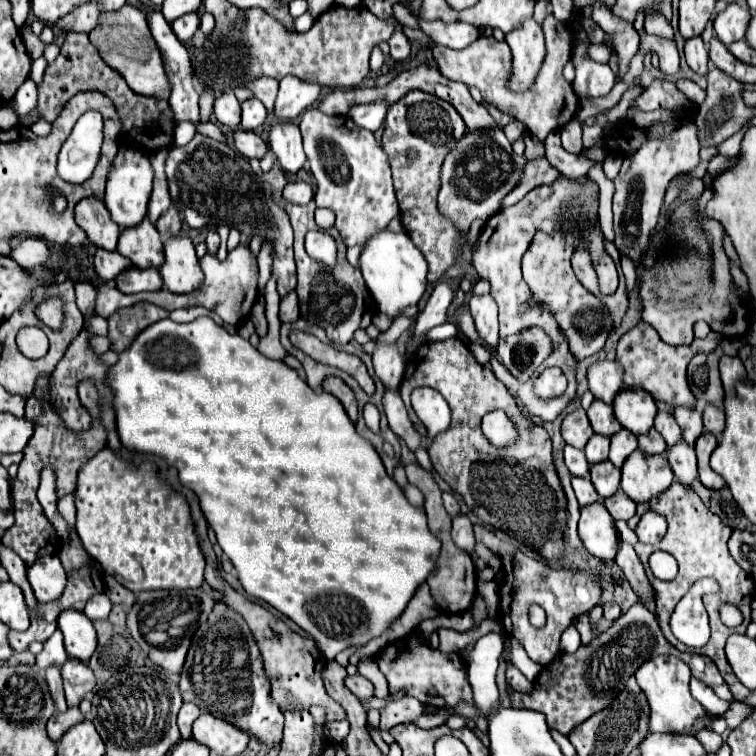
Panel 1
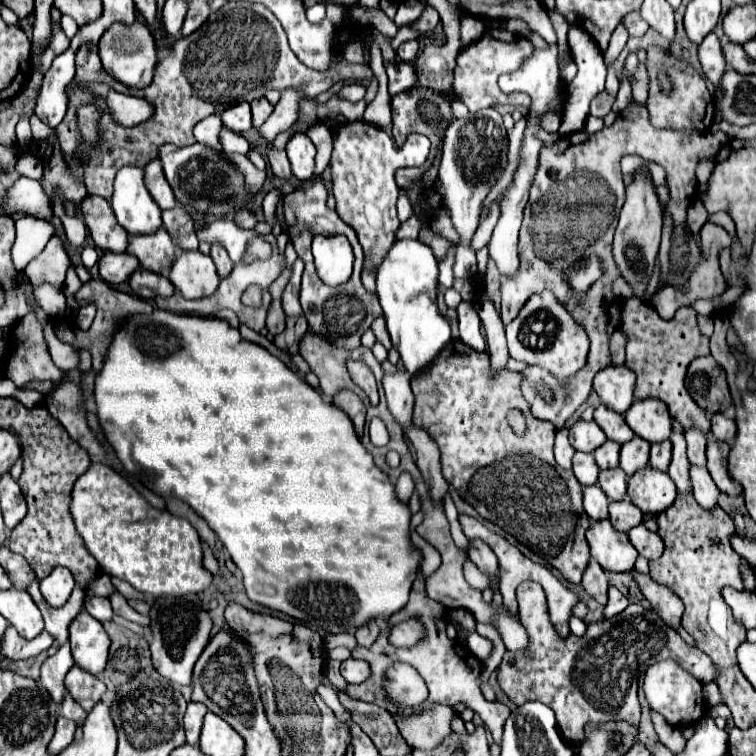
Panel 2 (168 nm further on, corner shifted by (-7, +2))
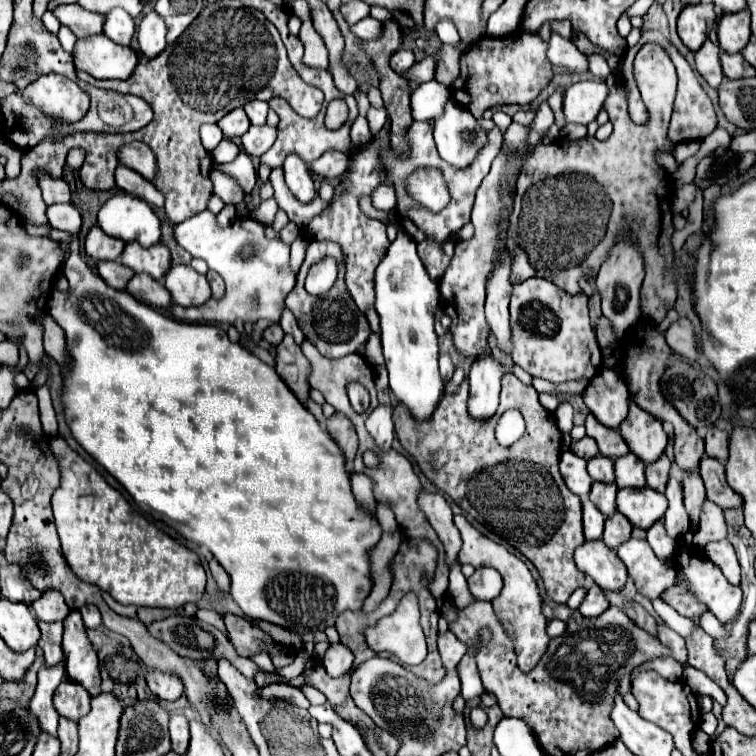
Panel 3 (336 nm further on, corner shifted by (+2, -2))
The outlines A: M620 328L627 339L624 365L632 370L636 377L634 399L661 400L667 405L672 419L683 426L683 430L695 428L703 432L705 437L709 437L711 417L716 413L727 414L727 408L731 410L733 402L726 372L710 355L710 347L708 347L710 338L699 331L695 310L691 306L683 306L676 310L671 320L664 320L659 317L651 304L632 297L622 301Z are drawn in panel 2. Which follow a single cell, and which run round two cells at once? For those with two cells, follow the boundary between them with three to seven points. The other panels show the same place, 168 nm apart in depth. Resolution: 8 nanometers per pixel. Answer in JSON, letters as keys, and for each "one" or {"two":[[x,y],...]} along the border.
{"A":{"two":[[709,355],[705,354],[696,357],[687,366],[684,377],[686,391],[709,419]]}}

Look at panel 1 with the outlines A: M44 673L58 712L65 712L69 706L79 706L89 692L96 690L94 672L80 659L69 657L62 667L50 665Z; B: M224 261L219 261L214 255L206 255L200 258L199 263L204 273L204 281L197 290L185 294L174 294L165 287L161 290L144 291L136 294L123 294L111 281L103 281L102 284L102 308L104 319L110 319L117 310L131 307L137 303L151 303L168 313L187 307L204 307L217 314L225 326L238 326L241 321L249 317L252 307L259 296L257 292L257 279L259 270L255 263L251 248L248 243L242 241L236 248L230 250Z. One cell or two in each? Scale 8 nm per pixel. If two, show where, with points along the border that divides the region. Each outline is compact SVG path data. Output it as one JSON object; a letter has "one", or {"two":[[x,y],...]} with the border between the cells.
{"A":{"two":[[61,667],[60,675],[67,706]]},"B":"one"}

